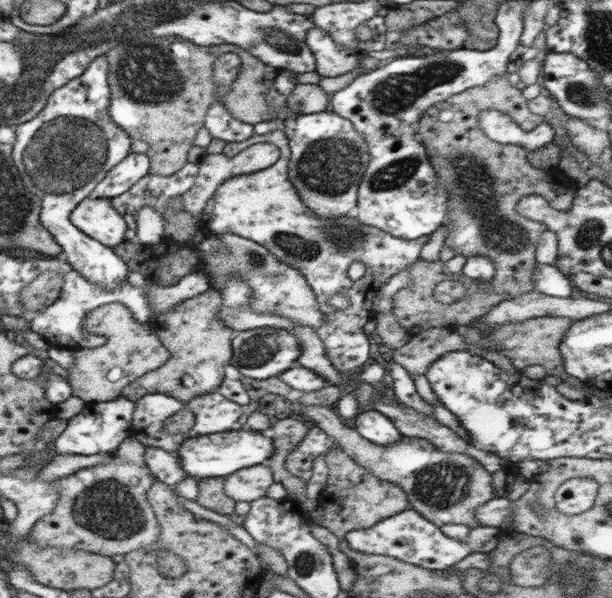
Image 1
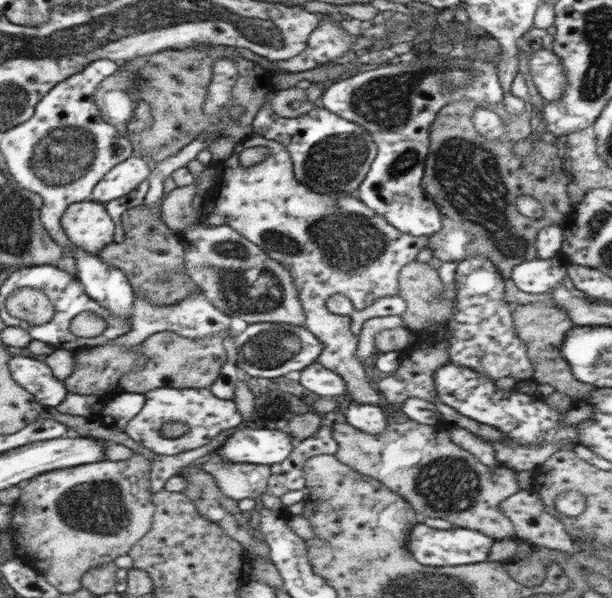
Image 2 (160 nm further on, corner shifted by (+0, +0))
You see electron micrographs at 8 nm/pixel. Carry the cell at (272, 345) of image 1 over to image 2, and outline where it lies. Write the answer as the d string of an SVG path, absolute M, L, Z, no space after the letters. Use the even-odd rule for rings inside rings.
M251 323L237 336L233 336L236 348L236 368L251 377L277 379L293 371L303 371L317 360L322 344L304 326L283 323Z

